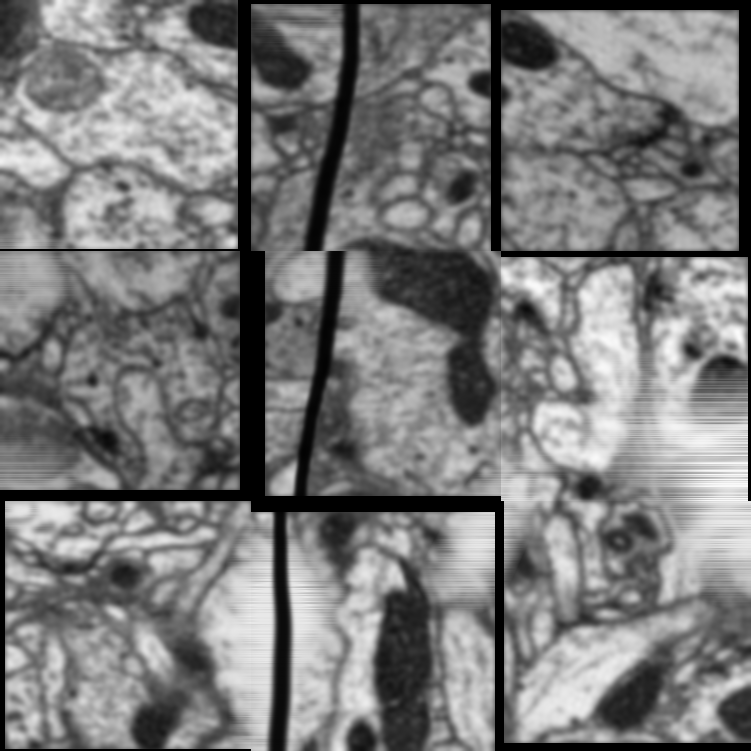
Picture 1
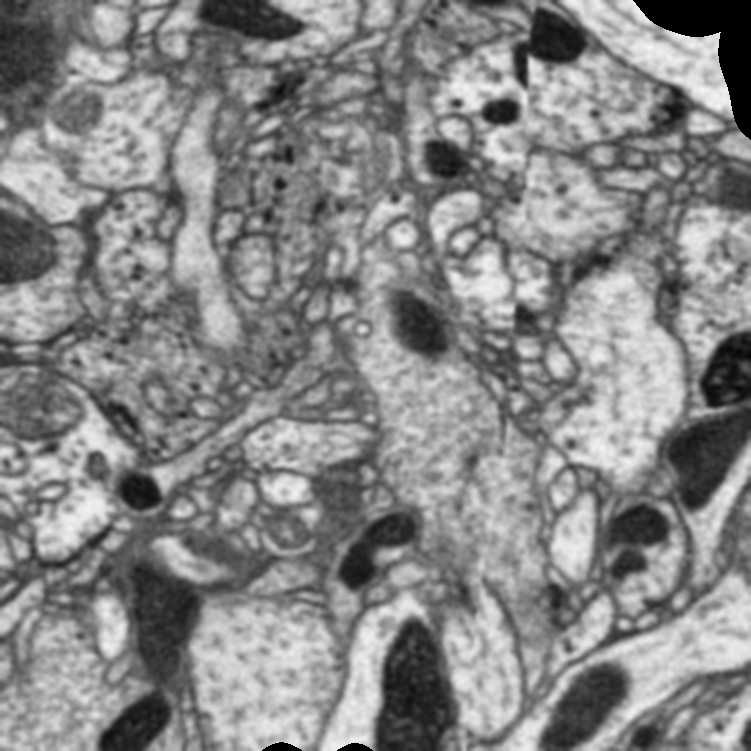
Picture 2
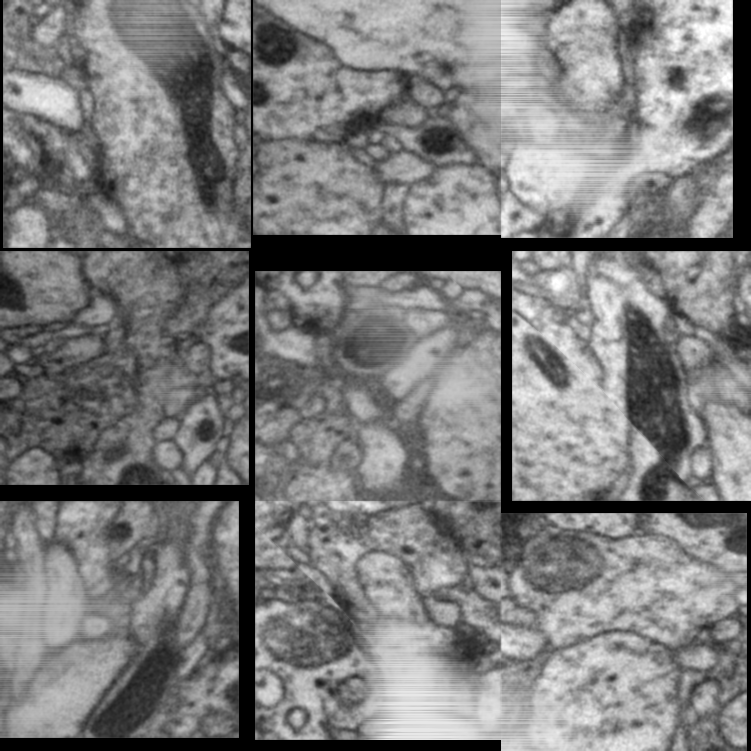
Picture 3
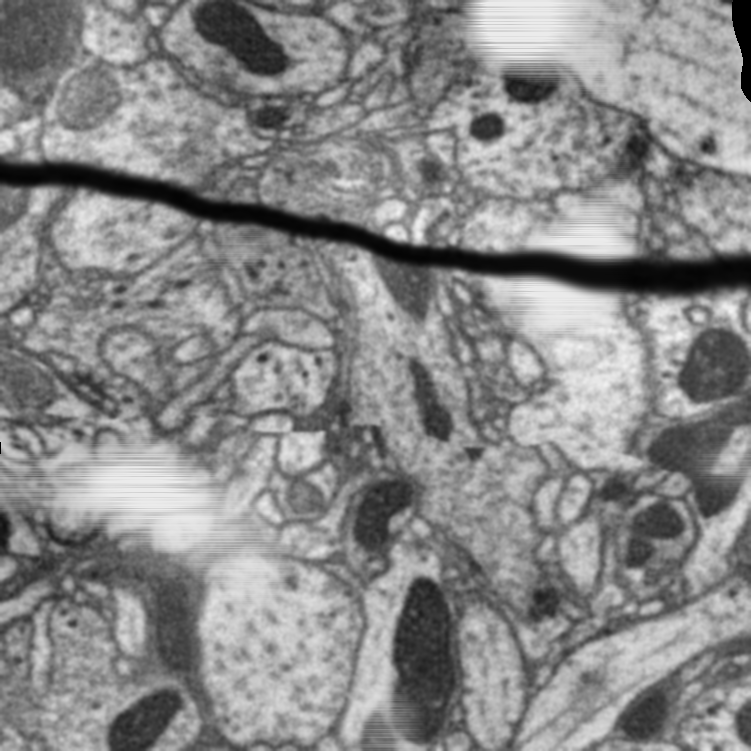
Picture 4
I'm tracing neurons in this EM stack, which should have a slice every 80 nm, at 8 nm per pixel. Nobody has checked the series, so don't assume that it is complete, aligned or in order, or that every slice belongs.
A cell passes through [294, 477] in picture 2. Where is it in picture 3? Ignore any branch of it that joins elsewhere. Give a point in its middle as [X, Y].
[28, 235]

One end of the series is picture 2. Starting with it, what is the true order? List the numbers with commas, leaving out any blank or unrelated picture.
2, 4, 1, 3

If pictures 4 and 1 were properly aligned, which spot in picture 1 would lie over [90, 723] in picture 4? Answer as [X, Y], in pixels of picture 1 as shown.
[108, 708]

